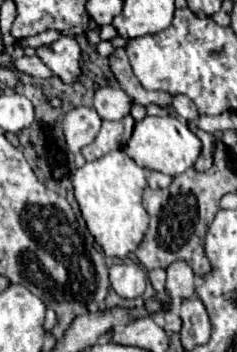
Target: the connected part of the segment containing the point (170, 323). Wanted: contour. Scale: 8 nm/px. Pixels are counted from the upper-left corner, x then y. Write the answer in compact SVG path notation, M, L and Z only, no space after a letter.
M166 310L164 318L166 318L166 326L164 326L166 332L180 332L182 320L180 320L180 316L174 310Z

